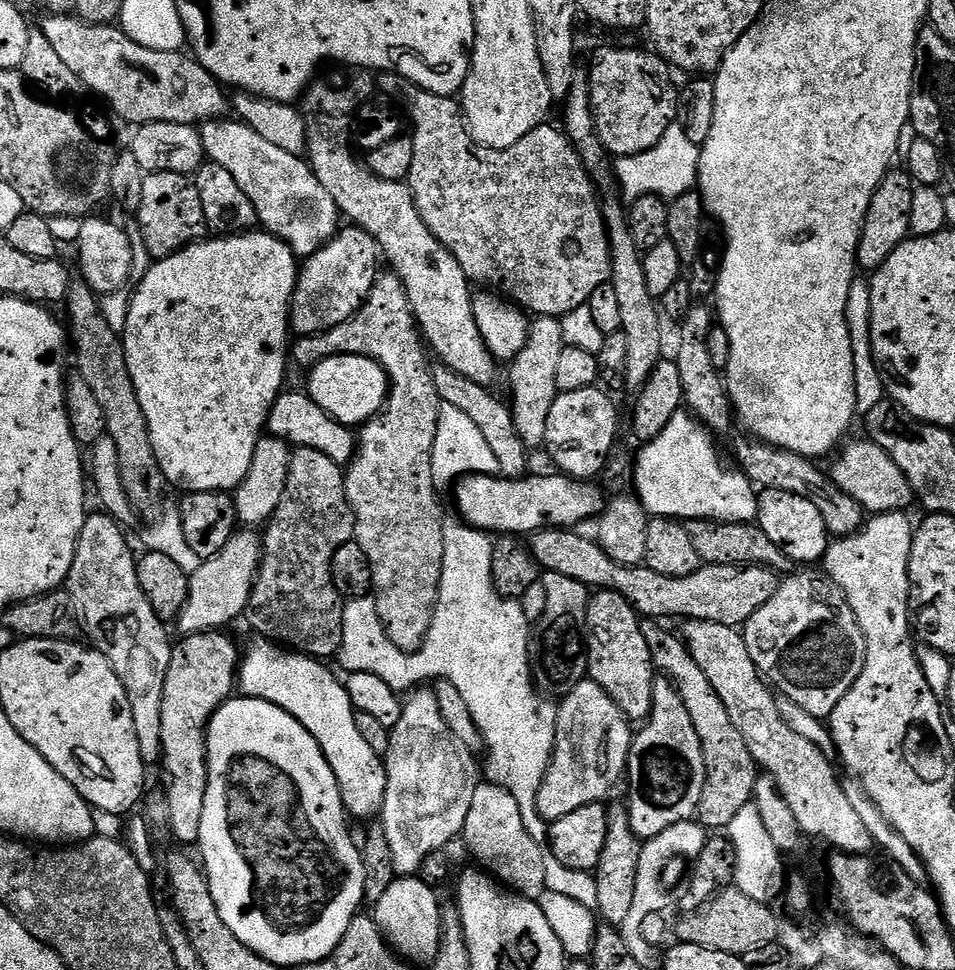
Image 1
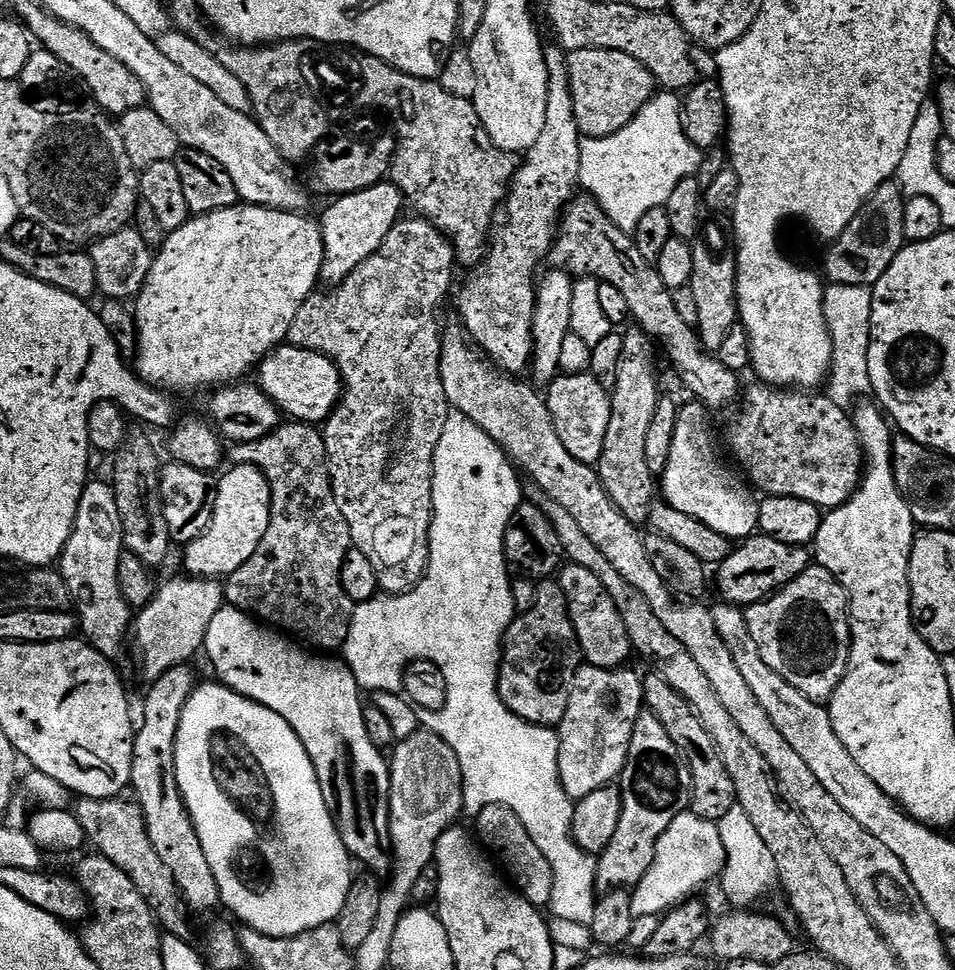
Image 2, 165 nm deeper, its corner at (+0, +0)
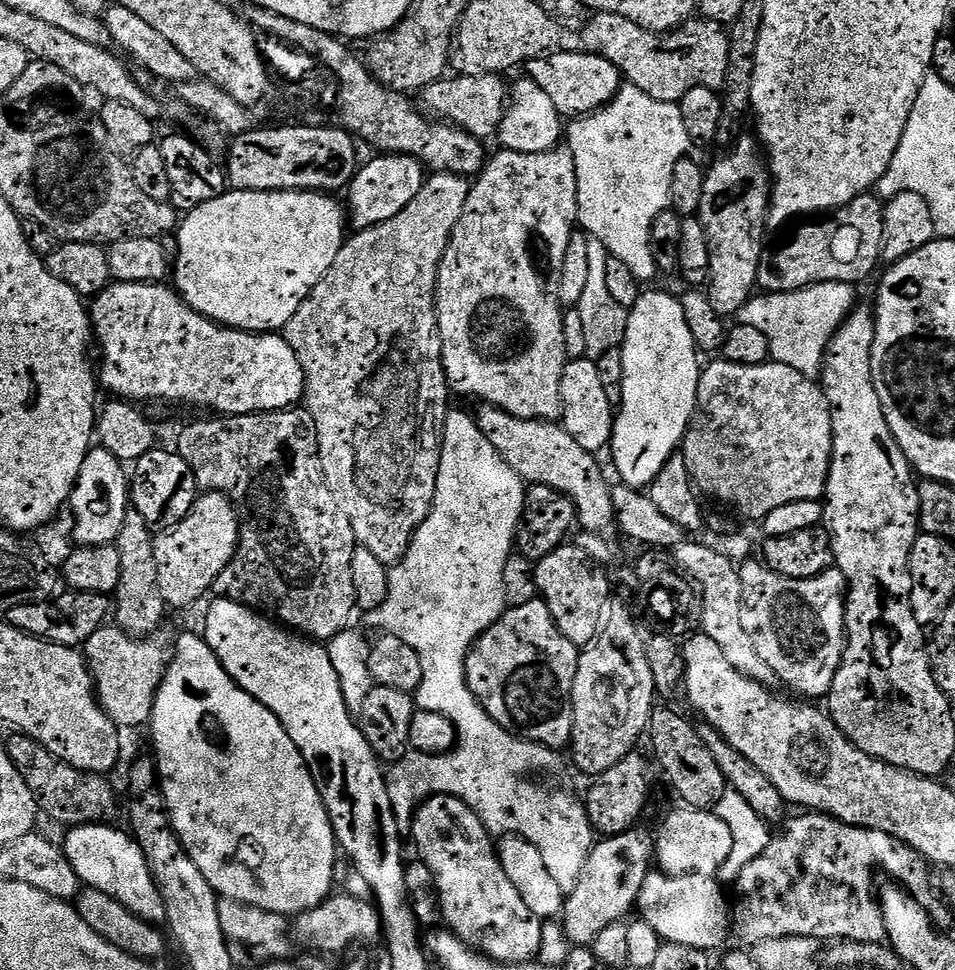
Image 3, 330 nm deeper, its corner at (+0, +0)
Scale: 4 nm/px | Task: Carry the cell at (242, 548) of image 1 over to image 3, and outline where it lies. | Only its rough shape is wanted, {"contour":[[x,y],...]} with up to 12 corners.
{"contour":[[115,626],[82,645],[117,729],[152,719],[169,649]]}

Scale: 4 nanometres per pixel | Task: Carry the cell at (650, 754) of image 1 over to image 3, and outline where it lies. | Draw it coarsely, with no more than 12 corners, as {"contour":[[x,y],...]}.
{"contour":[[634,827],[593,843],[562,921],[591,946],[637,907],[653,837]]}

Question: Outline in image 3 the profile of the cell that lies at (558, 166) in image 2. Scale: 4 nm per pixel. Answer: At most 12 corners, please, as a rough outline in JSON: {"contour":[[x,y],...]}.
{"contour":[[567,146],[471,181],[436,279],[448,387],[555,421]]}

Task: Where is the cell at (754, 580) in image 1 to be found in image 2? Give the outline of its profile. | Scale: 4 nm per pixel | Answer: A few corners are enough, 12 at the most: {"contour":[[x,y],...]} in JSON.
{"contour":[[753,534],[721,562],[714,588],[747,606],[810,566],[799,544]]}

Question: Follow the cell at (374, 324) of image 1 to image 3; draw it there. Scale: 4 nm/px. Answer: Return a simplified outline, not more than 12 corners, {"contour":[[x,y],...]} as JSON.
{"contour":[[469,187],[349,235],[282,330],[326,486],[399,564],[450,411],[436,279]]}

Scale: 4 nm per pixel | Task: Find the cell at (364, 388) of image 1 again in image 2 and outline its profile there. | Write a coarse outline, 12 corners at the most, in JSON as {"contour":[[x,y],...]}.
{"contour":[[281,346],[258,387],[285,417],[323,425],[343,381],[322,352]]}

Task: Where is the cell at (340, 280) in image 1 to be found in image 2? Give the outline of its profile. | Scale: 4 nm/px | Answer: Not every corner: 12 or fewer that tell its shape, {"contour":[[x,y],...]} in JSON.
{"contour":[[397,184],[336,196],[318,223],[329,285],[386,242]]}

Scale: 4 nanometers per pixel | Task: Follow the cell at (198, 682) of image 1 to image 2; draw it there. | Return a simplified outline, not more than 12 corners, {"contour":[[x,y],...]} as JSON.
{"contour":[[191,667],[151,681],[131,791],[181,901],[219,909],[178,790],[174,746]]}

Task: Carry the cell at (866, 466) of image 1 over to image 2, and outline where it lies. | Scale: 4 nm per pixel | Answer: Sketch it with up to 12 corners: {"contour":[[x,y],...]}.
{"contour":[[743,389],[730,456],[764,496],[821,510],[860,485],[852,416],[827,394]]}

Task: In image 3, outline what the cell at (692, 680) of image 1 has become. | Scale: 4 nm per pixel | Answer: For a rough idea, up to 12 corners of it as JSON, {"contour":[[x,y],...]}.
{"contour":[[653,707],[647,739],[681,805],[715,809],[726,789],[699,727]]}

